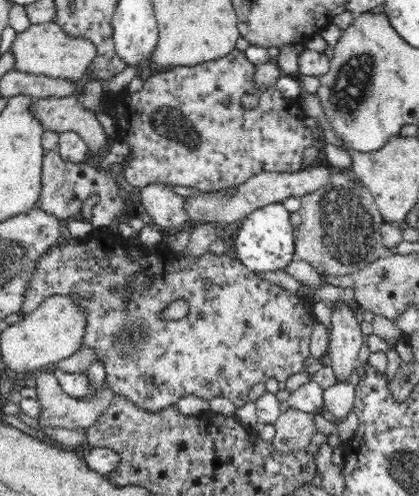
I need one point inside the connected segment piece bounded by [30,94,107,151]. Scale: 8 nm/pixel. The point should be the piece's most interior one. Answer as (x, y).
(55, 114)

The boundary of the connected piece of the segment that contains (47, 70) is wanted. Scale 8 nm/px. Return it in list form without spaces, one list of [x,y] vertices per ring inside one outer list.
[[[54,22],[30,26],[26,32],[17,34],[10,46],[14,55],[14,70],[30,74],[43,74],[54,79],[66,79],[67,82],[81,82],[86,68],[94,60],[96,49],[90,40],[82,37],[67,36]]]

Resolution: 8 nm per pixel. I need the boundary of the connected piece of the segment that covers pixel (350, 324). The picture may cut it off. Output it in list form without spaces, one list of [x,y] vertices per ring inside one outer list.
[[[337,303],[332,311],[331,324],[325,360],[332,367],[336,382],[346,383],[358,365],[358,351],[366,338],[354,313],[344,303]]]

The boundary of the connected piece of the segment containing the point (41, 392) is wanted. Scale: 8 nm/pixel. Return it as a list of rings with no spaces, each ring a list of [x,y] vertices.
[[[32,372],[30,376],[34,376],[36,379],[36,392],[38,392],[38,401],[41,406],[41,415],[39,420],[46,426],[52,426],[52,428],[66,428],[86,431],[88,427],[94,426],[99,418],[106,412],[107,406],[112,402],[115,394],[112,389],[103,386],[100,390],[97,390],[90,398],[74,398],[61,387],[58,379],[54,376],[54,373]]]

